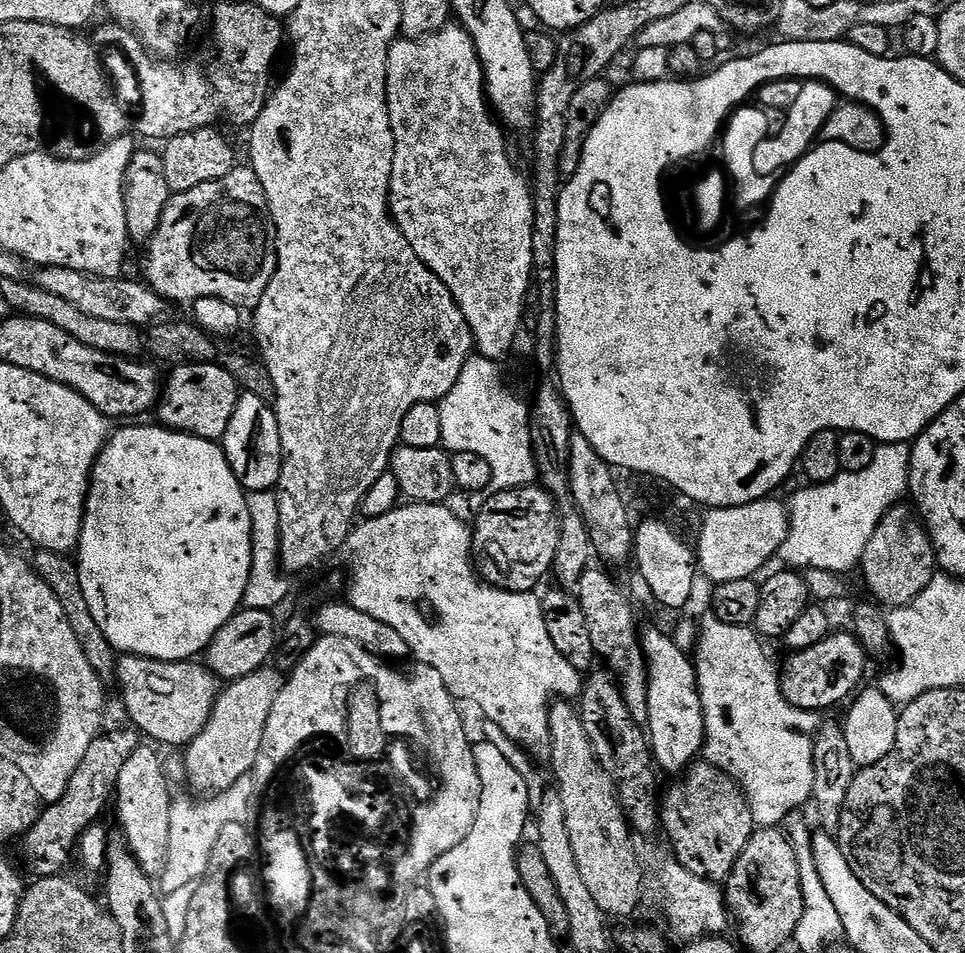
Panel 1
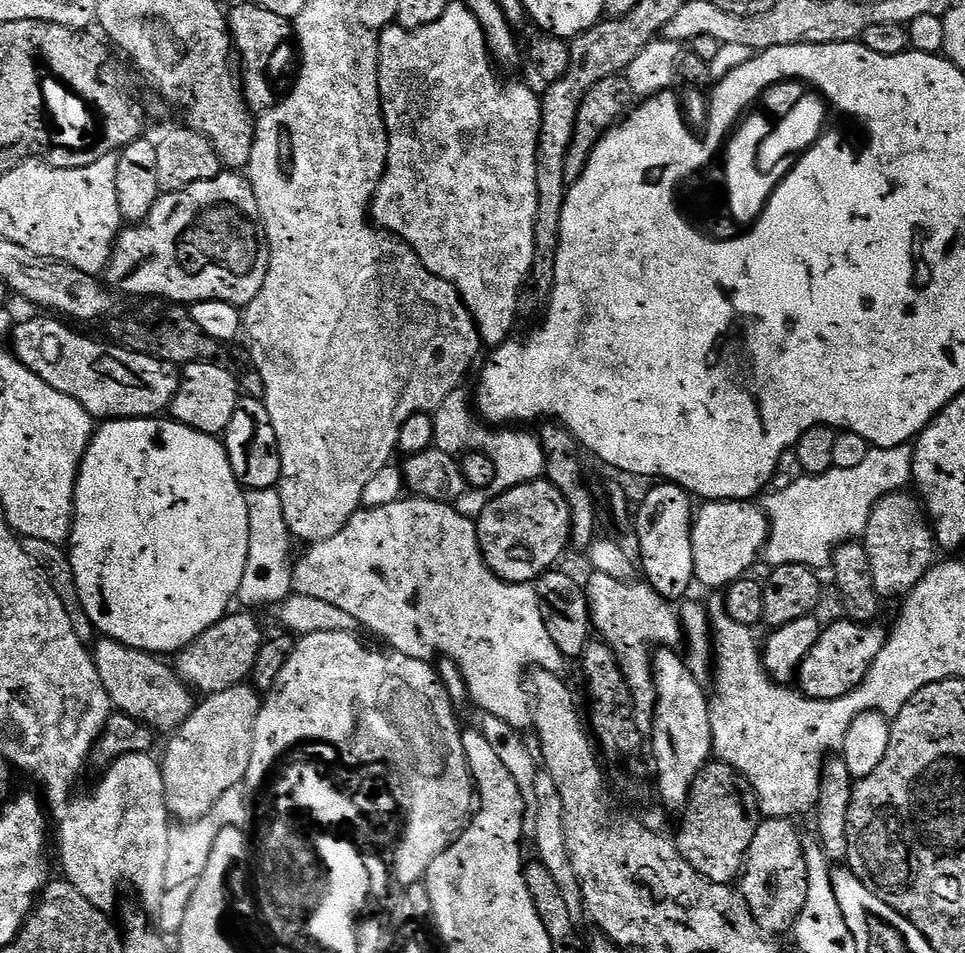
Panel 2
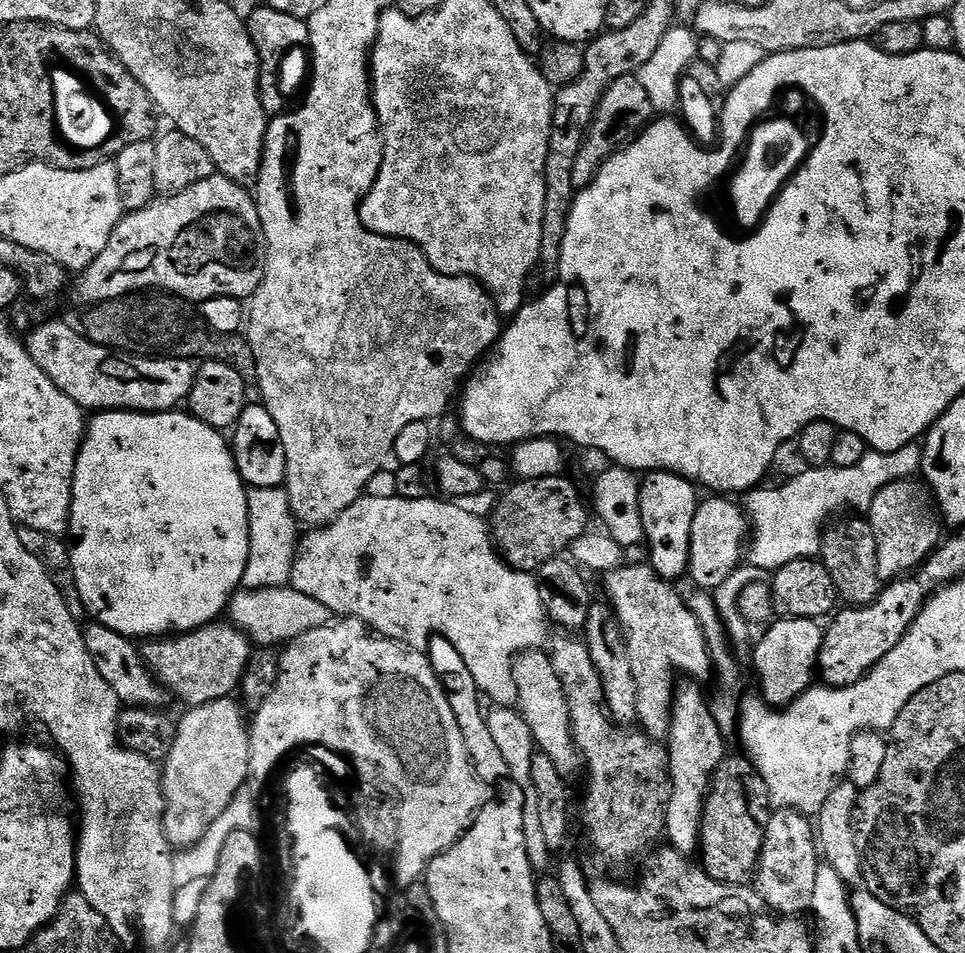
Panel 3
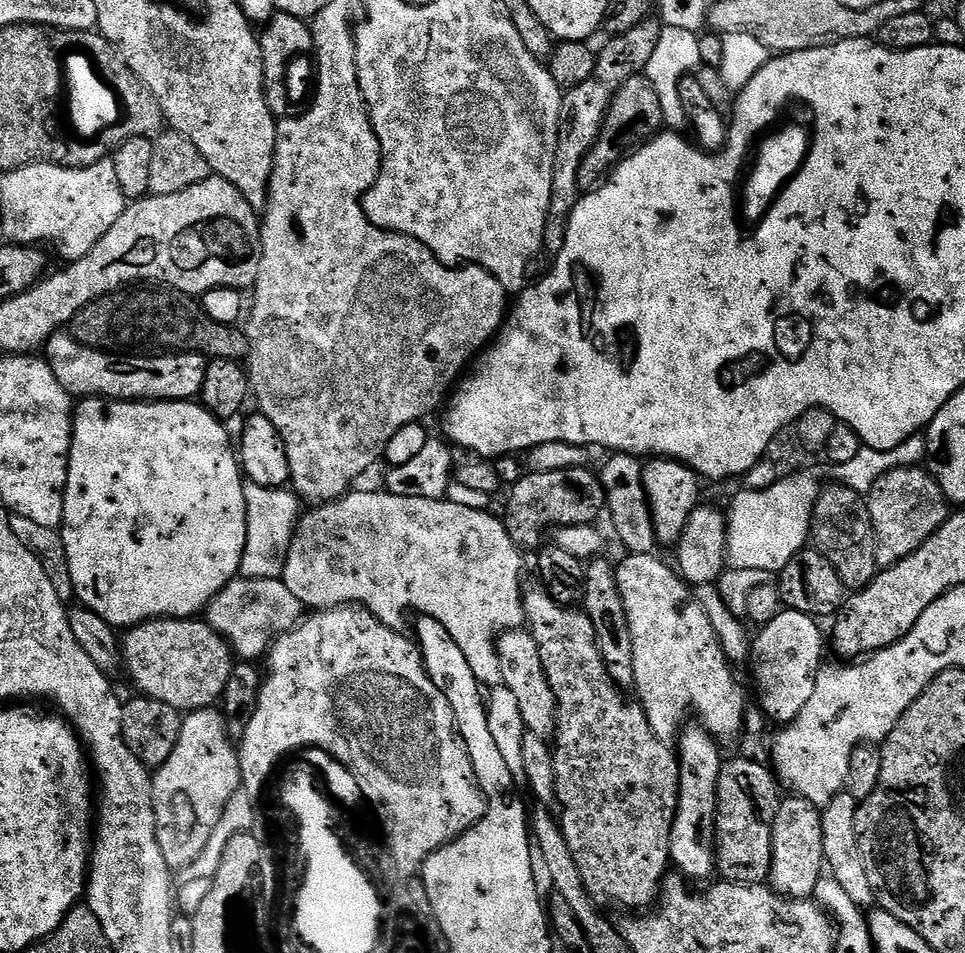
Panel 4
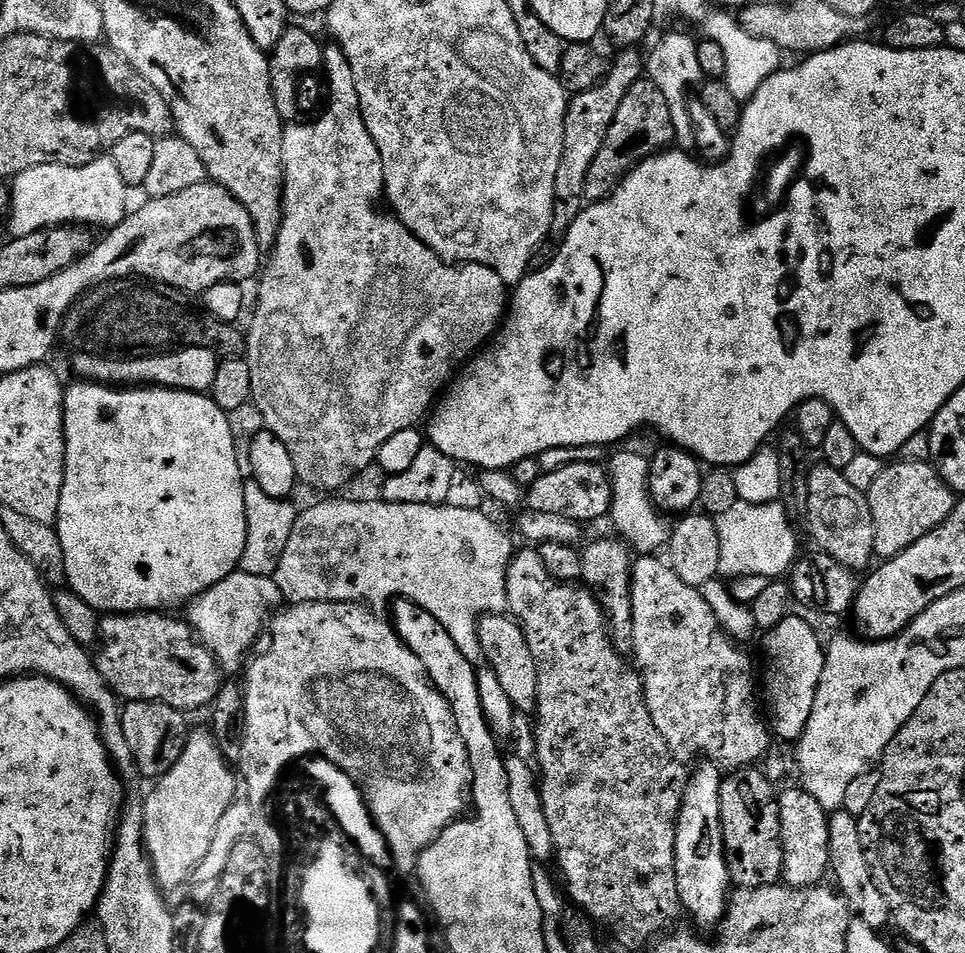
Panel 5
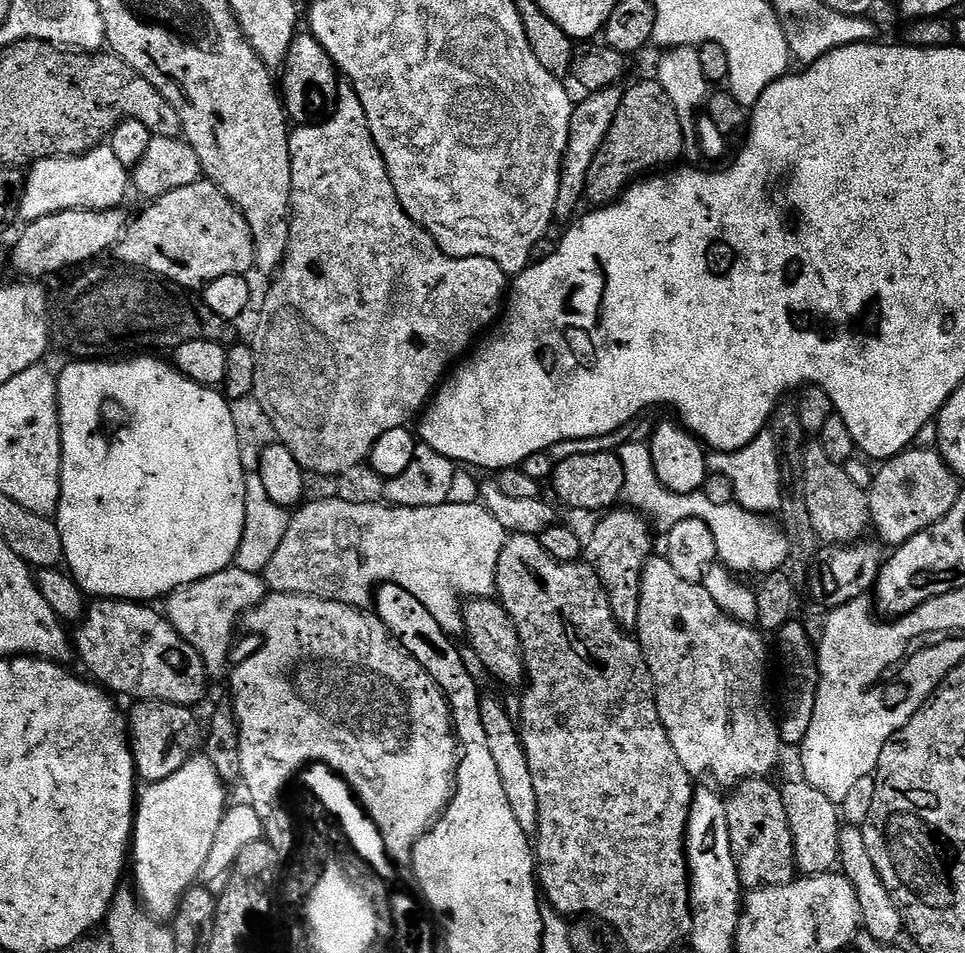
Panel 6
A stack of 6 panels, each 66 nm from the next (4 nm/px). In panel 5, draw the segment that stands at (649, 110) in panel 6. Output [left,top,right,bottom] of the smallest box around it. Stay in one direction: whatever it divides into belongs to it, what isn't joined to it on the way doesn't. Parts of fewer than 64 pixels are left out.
[585,78,674,201]

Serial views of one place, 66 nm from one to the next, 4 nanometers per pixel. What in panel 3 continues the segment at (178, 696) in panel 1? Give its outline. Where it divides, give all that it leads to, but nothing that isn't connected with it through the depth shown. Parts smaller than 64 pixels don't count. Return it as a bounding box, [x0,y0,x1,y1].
[82,622,166,709]

